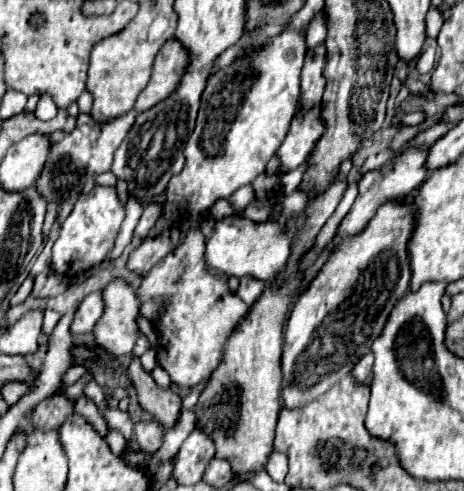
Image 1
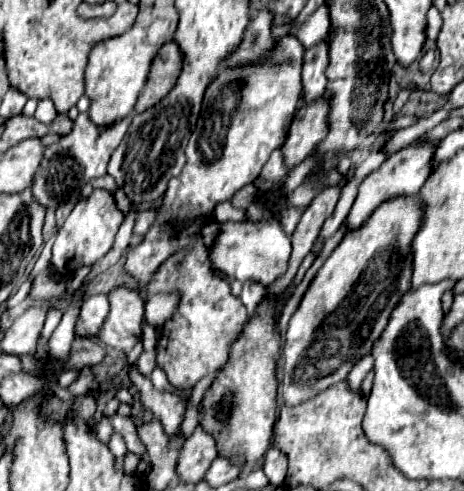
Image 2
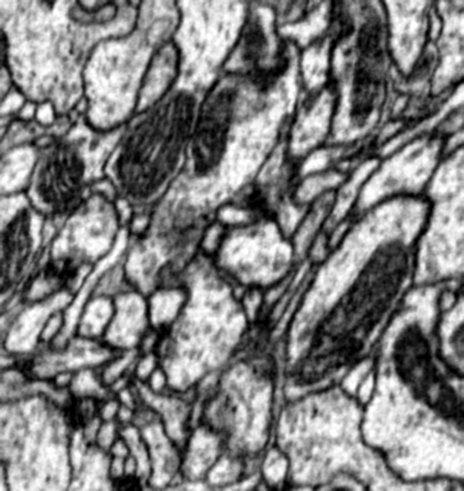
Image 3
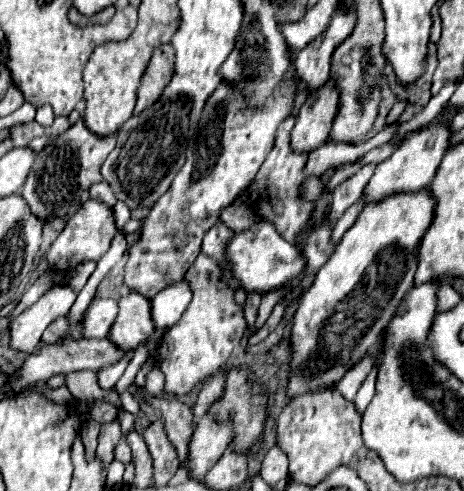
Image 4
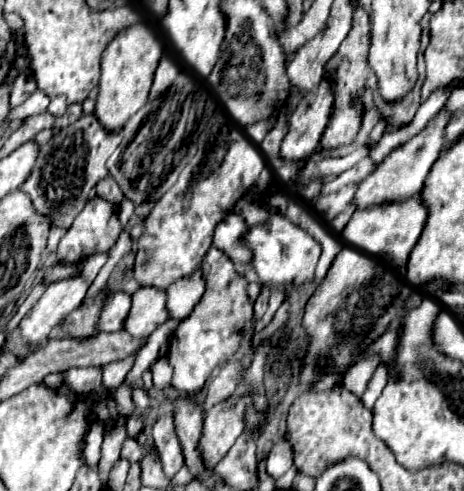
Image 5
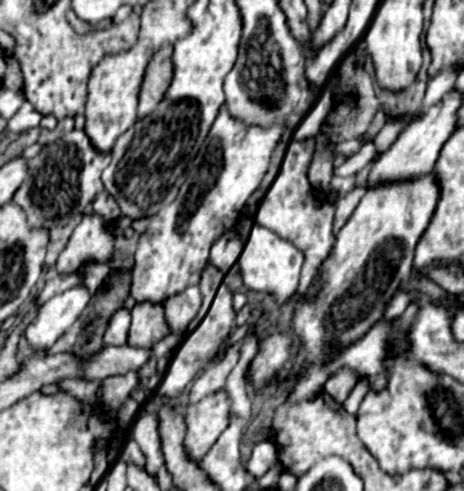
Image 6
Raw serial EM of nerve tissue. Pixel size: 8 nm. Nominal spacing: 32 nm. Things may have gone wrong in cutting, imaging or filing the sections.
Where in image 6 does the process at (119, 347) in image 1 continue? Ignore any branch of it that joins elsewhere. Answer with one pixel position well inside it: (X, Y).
(148, 325)

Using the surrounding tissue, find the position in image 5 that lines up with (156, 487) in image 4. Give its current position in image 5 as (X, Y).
(162, 482)

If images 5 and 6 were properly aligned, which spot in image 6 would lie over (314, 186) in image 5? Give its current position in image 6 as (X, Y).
(322, 169)

